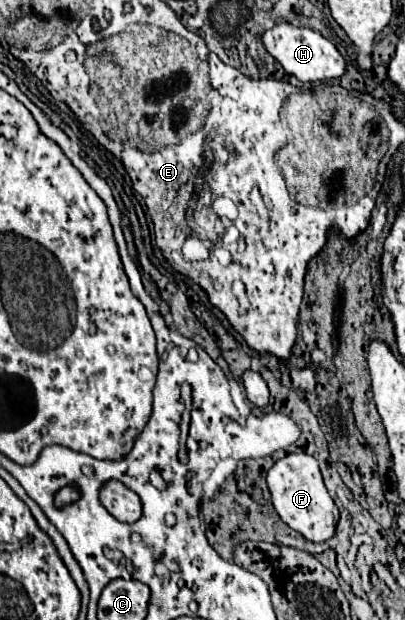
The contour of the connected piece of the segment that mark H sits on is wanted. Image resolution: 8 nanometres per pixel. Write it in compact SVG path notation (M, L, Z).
M279 21L271 29L261 33L261 41L263 41L267 53L273 55L283 65L285 71L289 75L295 75L303 83L335 79L335 77L341 77L347 71L347 61L339 53L339 49L329 39L325 39L321 33L317 33L313 29L293 27L287 21Z

